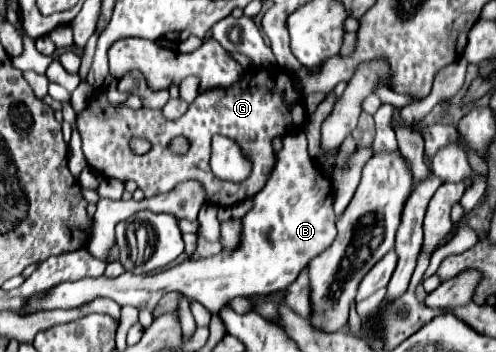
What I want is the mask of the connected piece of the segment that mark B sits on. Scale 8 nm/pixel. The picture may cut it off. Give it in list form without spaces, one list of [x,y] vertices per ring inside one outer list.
[[[292,131],[284,137],[284,149],[278,153],[278,163],[268,183],[260,193],[256,193],[252,209],[242,217],[242,237],[238,247],[224,249],[218,255],[206,259],[188,259],[152,277],[124,273],[116,279],[100,275],[94,279],[90,277],[80,281],[66,281],[46,293],[36,293],[34,297],[30,297],[30,301],[26,301],[18,315],[24,317],[38,311],[74,309],[98,297],[108,297],[114,299],[118,305],[142,307],[140,323],[144,329],[148,329],[152,325],[152,309],[168,291],[180,291],[188,299],[196,299],[210,313],[218,313],[234,297],[282,293],[288,285],[296,281],[300,271],[308,267],[308,263],[316,255],[332,245],[336,237],[332,181],[308,155],[306,145],[308,141],[304,131]]]

